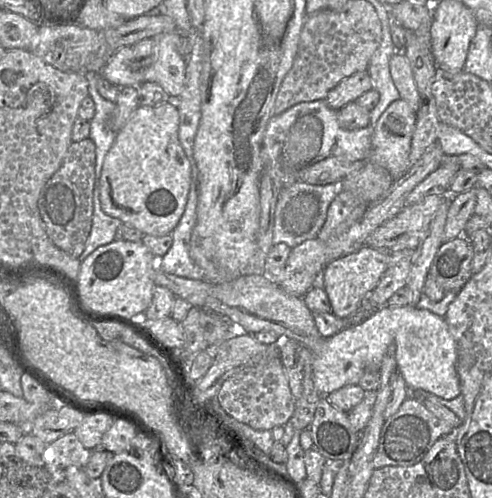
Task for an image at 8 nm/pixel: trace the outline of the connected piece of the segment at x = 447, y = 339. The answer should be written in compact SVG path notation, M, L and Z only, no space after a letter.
M416 305L384 306L360 325L326 338L313 359L314 382L319 395L356 385L367 372L379 372L388 354L395 357L397 370L410 391L428 392L445 400L460 395L457 347L446 320Z

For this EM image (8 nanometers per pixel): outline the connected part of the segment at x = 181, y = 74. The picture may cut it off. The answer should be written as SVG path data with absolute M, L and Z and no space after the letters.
M174 32L152 37L154 47L150 57L142 59L142 81L159 84L170 98L177 98L184 89L186 61L177 51Z

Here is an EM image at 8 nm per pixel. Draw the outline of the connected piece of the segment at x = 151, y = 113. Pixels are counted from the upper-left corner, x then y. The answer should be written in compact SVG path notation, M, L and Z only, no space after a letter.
M170 99L156 106L139 106L131 114L117 133L102 165L99 197L101 208L107 215L138 229L144 235L171 234L185 210L192 181L191 165L180 144L178 130L179 113Z

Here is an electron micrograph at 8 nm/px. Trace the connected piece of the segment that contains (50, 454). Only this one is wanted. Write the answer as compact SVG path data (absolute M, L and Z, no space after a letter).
M68 433L47 444L43 453L45 469L53 476L54 482L64 482L64 469L70 466L84 468L91 454L74 433Z

